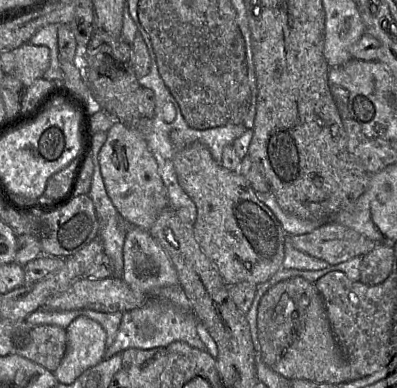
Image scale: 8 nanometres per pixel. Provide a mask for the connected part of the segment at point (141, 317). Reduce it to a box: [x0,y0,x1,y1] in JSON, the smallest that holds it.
[104,286,206,359]

